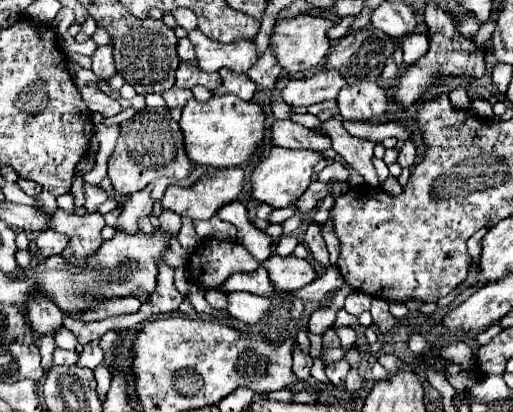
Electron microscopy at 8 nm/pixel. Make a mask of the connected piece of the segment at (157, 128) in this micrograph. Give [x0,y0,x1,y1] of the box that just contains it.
[108,107,196,195]

